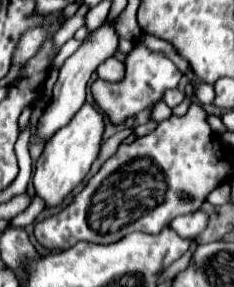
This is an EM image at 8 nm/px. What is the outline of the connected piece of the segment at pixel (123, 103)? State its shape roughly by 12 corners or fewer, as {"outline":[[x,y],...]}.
{"outline":[[135,42],[123,80],[97,78],[95,106],[121,124],[177,88],[179,68]]}

